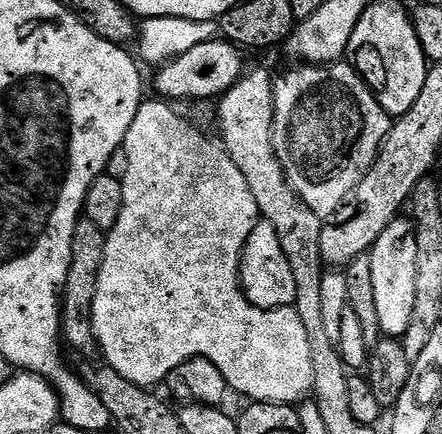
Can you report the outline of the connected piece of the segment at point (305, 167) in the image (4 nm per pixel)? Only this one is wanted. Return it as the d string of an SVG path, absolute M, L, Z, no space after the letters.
M336 62L326 66L299 66L296 72L287 72L283 76L283 81L278 81L277 95L275 98L275 139L277 141L277 155L283 164L283 173L287 175L287 185L294 190L299 199L313 214L320 218L331 218L335 211L346 202L352 199L353 193L358 189L359 183L365 178L365 174L373 166L373 162L379 157L379 151L383 149L383 144L387 141L387 136L391 132L393 123L392 117L388 116L385 109L377 102L377 98L371 93L371 87L363 81L363 77L355 71L354 67L347 62Z

